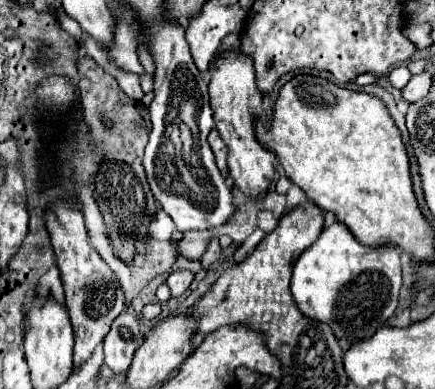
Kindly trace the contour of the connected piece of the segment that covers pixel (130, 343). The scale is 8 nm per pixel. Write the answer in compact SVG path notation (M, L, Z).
M121 313L113 325L111 331L107 333L103 345L105 345L105 365L113 373L125 373L131 365L133 353L139 347L141 331L135 315L131 313Z

